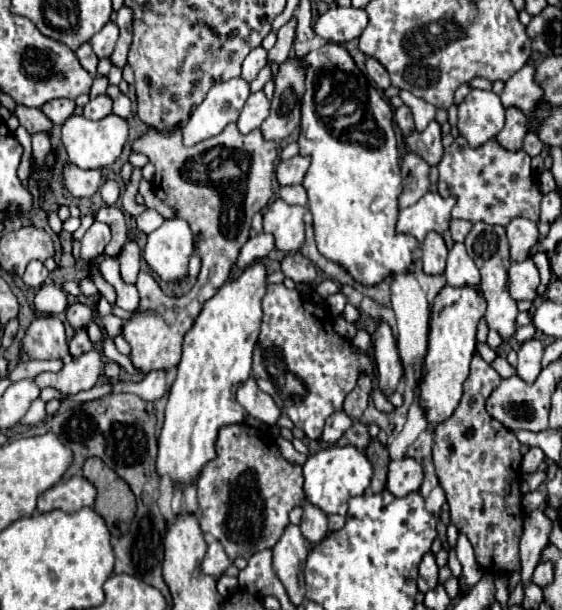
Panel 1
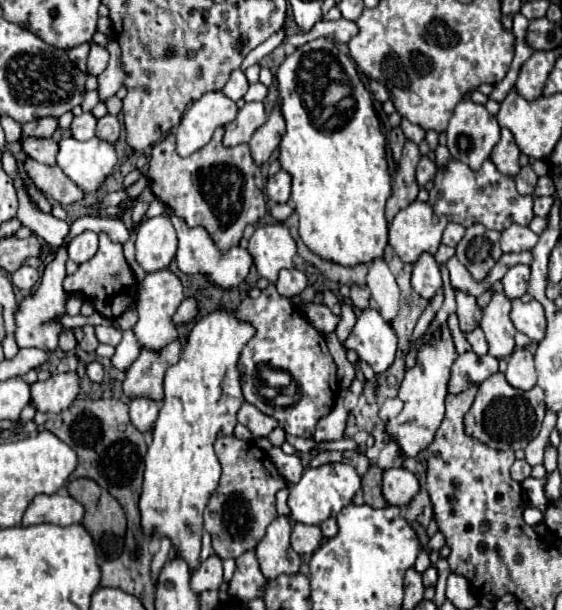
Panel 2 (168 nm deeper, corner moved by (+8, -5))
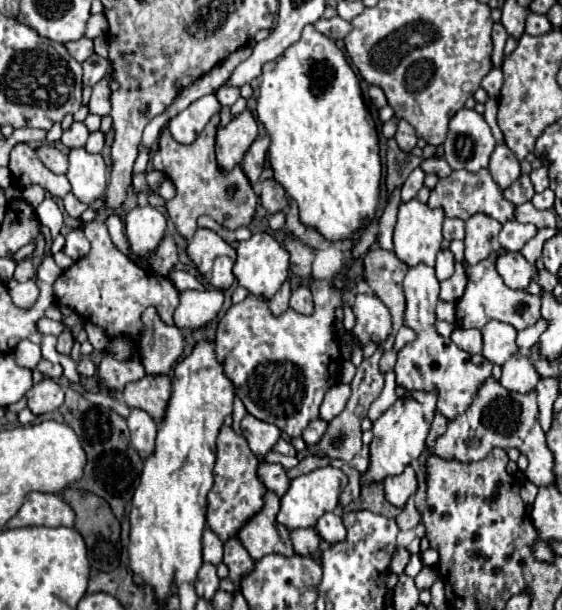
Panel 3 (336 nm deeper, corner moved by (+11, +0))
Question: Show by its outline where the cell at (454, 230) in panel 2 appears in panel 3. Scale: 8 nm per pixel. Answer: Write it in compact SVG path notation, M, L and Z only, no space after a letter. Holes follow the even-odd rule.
M446 218L442 230L446 240L464 240L464 220L460 218Z

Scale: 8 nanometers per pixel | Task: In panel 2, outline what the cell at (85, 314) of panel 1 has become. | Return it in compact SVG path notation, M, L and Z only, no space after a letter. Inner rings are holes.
M63 329L61 335L59 335L59 349L65 351L65 353L71 353L71 351L75 351L75 347L77 347L77 341L73 337L73 331L71 329Z

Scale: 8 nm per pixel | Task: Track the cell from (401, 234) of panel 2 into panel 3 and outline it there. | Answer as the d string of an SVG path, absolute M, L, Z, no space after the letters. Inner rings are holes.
M412 198L410 202L404 202L398 212L398 222L394 228L394 252L396 256L406 262L408 266L416 266L420 262L434 266L436 254L440 252L442 244L442 222L444 222L444 210L436 208L432 210L428 204L418 202Z

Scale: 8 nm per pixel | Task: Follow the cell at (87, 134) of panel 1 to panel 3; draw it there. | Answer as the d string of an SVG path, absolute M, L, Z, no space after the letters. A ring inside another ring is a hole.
M72 148L68 152L68 180L72 184L72 192L82 200L88 202L90 208L100 210L102 198L106 192L108 182L107 166L102 154L90 154L86 148Z

